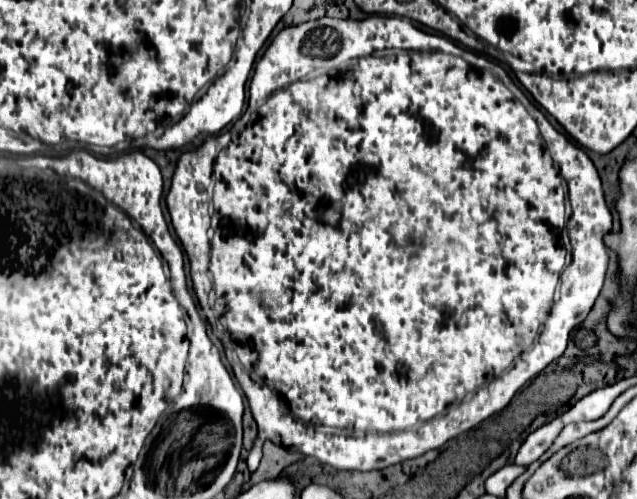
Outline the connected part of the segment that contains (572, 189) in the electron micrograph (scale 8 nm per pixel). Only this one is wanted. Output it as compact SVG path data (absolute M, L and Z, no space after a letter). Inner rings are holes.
M324 16L298 26L288 26L272 38L270 46L254 68L248 108L234 126L234 140L230 140L230 144L218 154L218 148L222 148L224 142L216 140L216 136L208 136L198 148L184 152L178 158L170 190L166 194L166 206L172 218L172 226L190 260L192 288L202 306L202 315L221 340L224 354L248 398L252 416L258 424L258 438L246 460L250 472L254 472L260 464L264 440L272 440L278 446L306 456L314 456L320 462L334 466L336 470L380 470L440 448L448 440L506 408L522 384L526 384L552 360L564 354L570 332L580 326L592 310L594 300L602 290L608 266L608 254L602 238L612 230L612 214L606 206L600 176L592 160L580 146L560 134L534 102L530 111L531 103L523 99L519 90L504 86L502 80L496 78L490 70L472 66L462 58L462 52L461 46L446 36L423 32L414 27L410 19L399 16L370 16L364 20L338 20ZM390 48L402 52L372 56L372 52ZM344 64L348 66L340 70L340 76L336 72L334 76L324 78L324 82L320 78L306 80L306 76L318 68L332 70ZM464 88L466 118L464 112L460 112L464 110L460 108L460 90ZM544 140L550 144L552 158L560 166L562 176L554 168ZM564 198L570 200L572 206L570 219L566 218L566 210L564 214ZM212 204L218 216L220 238L212 238L211 242L209 237L206 238L206 230L211 227ZM567 222L571 252L566 251L562 242L562 236L566 236ZM414 424L420 428L416 428L416 434L406 436L406 428ZM322 426L328 430L336 428L340 432L334 434L316 430Z

